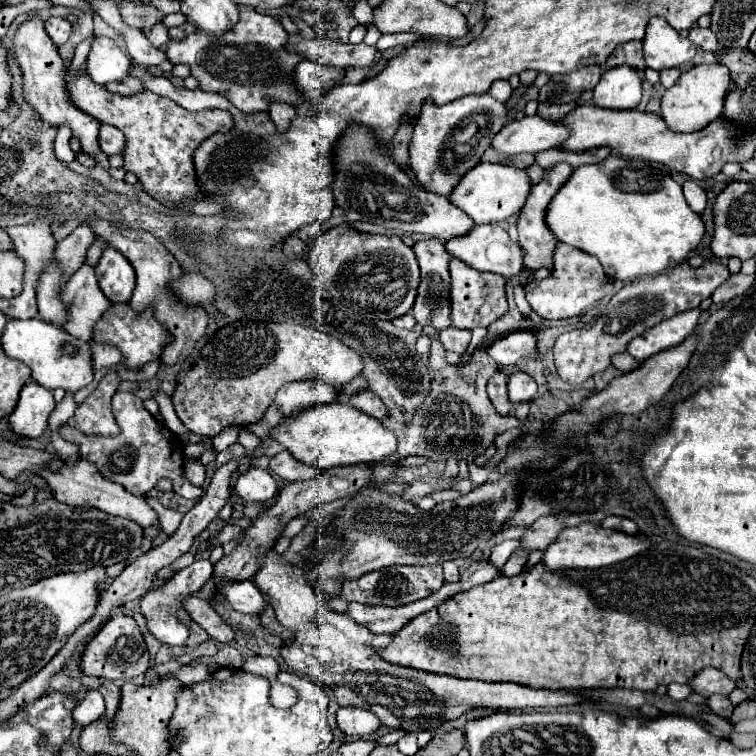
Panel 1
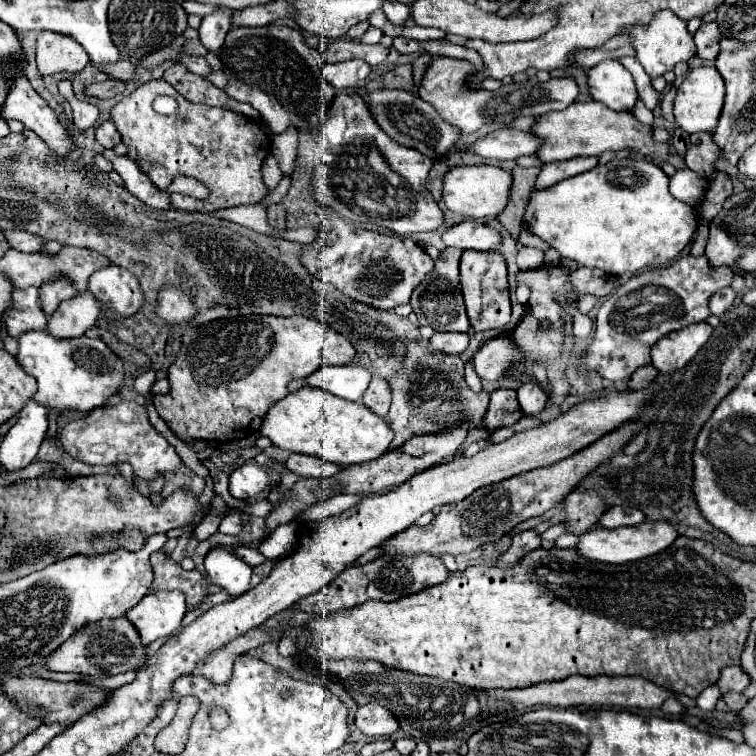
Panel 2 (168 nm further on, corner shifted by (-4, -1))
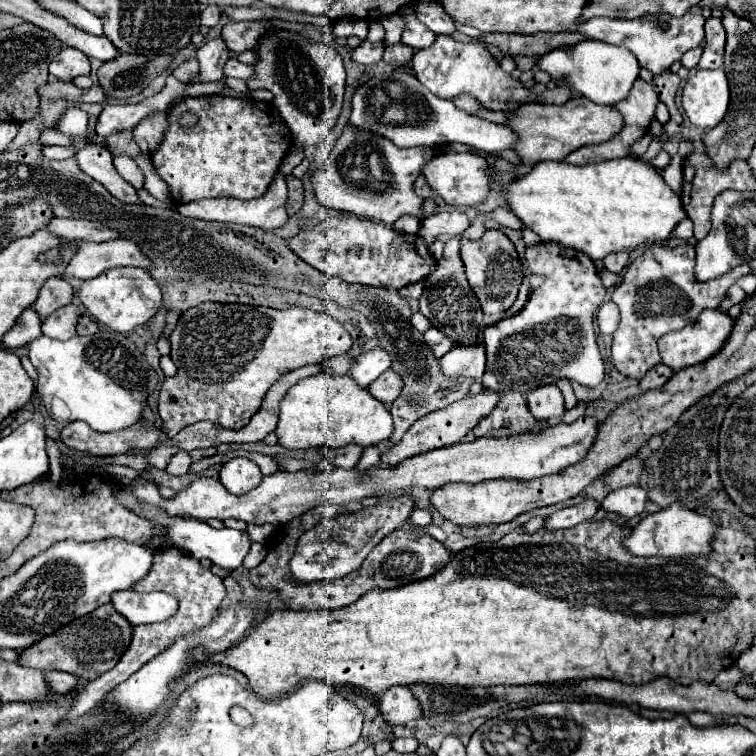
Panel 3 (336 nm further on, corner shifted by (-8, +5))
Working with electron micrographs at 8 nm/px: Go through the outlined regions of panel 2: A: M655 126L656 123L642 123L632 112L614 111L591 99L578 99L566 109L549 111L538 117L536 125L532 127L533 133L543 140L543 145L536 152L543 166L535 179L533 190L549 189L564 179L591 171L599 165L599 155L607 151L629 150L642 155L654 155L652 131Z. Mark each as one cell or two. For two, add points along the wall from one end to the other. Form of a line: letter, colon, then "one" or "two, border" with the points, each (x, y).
A: two, border (598, 156), (576, 156), (565, 160), (553, 160), (543, 164)

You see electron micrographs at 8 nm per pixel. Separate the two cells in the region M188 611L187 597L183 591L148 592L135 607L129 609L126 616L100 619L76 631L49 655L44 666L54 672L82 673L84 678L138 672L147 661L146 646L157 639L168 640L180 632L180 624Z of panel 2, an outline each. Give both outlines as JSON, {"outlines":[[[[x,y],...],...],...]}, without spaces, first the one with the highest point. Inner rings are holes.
{"outlines":[[[[180,590],[148,592],[145,597],[129,609],[126,617],[138,630],[143,645],[157,639],[168,640],[181,631],[182,620],[190,611],[187,597]]],[[[126,616],[105,618],[89,623],[66,639],[56,651],[49,655],[45,667],[49,671],[82,673],[84,678],[102,678],[105,675],[138,672],[146,664],[147,647],[143,645],[138,630]]]]}

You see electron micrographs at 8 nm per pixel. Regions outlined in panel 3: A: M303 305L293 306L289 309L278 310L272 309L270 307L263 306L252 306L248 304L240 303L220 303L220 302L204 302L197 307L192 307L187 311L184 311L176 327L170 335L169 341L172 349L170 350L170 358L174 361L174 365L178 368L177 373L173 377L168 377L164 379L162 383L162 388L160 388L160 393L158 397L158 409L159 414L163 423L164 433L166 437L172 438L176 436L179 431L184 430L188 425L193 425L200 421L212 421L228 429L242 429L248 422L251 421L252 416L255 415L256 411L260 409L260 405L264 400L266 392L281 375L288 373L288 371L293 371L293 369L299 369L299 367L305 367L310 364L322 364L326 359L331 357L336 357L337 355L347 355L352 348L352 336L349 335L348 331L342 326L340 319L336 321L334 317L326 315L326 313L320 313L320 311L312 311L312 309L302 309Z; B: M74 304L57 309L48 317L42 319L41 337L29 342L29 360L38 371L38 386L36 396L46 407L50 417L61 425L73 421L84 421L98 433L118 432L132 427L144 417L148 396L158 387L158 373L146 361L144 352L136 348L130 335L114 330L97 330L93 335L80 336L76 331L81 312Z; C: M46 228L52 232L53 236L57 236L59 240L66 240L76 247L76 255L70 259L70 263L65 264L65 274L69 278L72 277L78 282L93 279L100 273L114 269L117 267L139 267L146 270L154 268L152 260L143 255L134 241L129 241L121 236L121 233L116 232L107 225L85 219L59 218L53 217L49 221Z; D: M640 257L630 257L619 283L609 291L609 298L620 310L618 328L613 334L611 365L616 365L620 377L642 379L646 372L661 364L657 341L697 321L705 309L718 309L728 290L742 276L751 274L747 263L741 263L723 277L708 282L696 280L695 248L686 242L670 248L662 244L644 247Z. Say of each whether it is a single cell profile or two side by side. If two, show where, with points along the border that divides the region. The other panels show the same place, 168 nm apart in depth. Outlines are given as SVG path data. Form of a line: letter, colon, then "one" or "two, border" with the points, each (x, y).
A: one
B: two, border (77, 334), (65, 339), (56, 339), (42, 335)
C: two, border (121, 237), (103, 241), (81, 240), (73, 243)
D: one

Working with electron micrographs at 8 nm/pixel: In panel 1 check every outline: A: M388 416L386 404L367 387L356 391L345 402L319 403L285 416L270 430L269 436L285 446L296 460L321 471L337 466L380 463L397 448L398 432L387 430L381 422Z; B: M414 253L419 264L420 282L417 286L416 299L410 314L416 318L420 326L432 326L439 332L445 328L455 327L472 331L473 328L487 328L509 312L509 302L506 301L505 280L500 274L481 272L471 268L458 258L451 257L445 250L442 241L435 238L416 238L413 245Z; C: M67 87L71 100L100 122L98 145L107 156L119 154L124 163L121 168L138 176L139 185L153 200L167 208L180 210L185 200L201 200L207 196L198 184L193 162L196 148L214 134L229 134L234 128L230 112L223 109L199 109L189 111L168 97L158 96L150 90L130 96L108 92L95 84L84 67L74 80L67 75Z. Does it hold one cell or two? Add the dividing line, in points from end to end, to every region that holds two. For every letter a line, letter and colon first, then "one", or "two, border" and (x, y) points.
A: two, border (343, 402), (362, 411), (381, 420)
B: two, border (451, 257), (448, 263), (448, 270), (452, 326)
C: two, border (101, 124), (109, 123), (114, 125), (123, 135), (124, 147), (121, 155)

